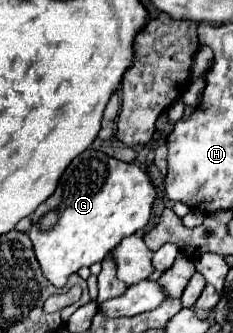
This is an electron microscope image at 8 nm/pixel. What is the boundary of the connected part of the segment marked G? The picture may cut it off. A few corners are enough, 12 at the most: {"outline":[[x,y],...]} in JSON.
{"outline":[[87,149],[31,215],[45,277],[65,287],[145,229],[157,187]]}

